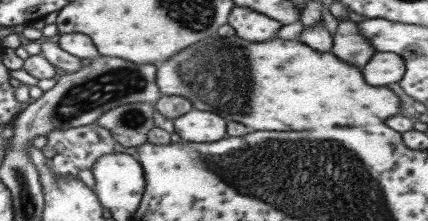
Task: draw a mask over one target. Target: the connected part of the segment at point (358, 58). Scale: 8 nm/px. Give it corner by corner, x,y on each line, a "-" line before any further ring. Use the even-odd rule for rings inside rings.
355,17
349,20
337,19
336,31
332,35
332,53
346,63
362,67
372,57
369,41
356,31

